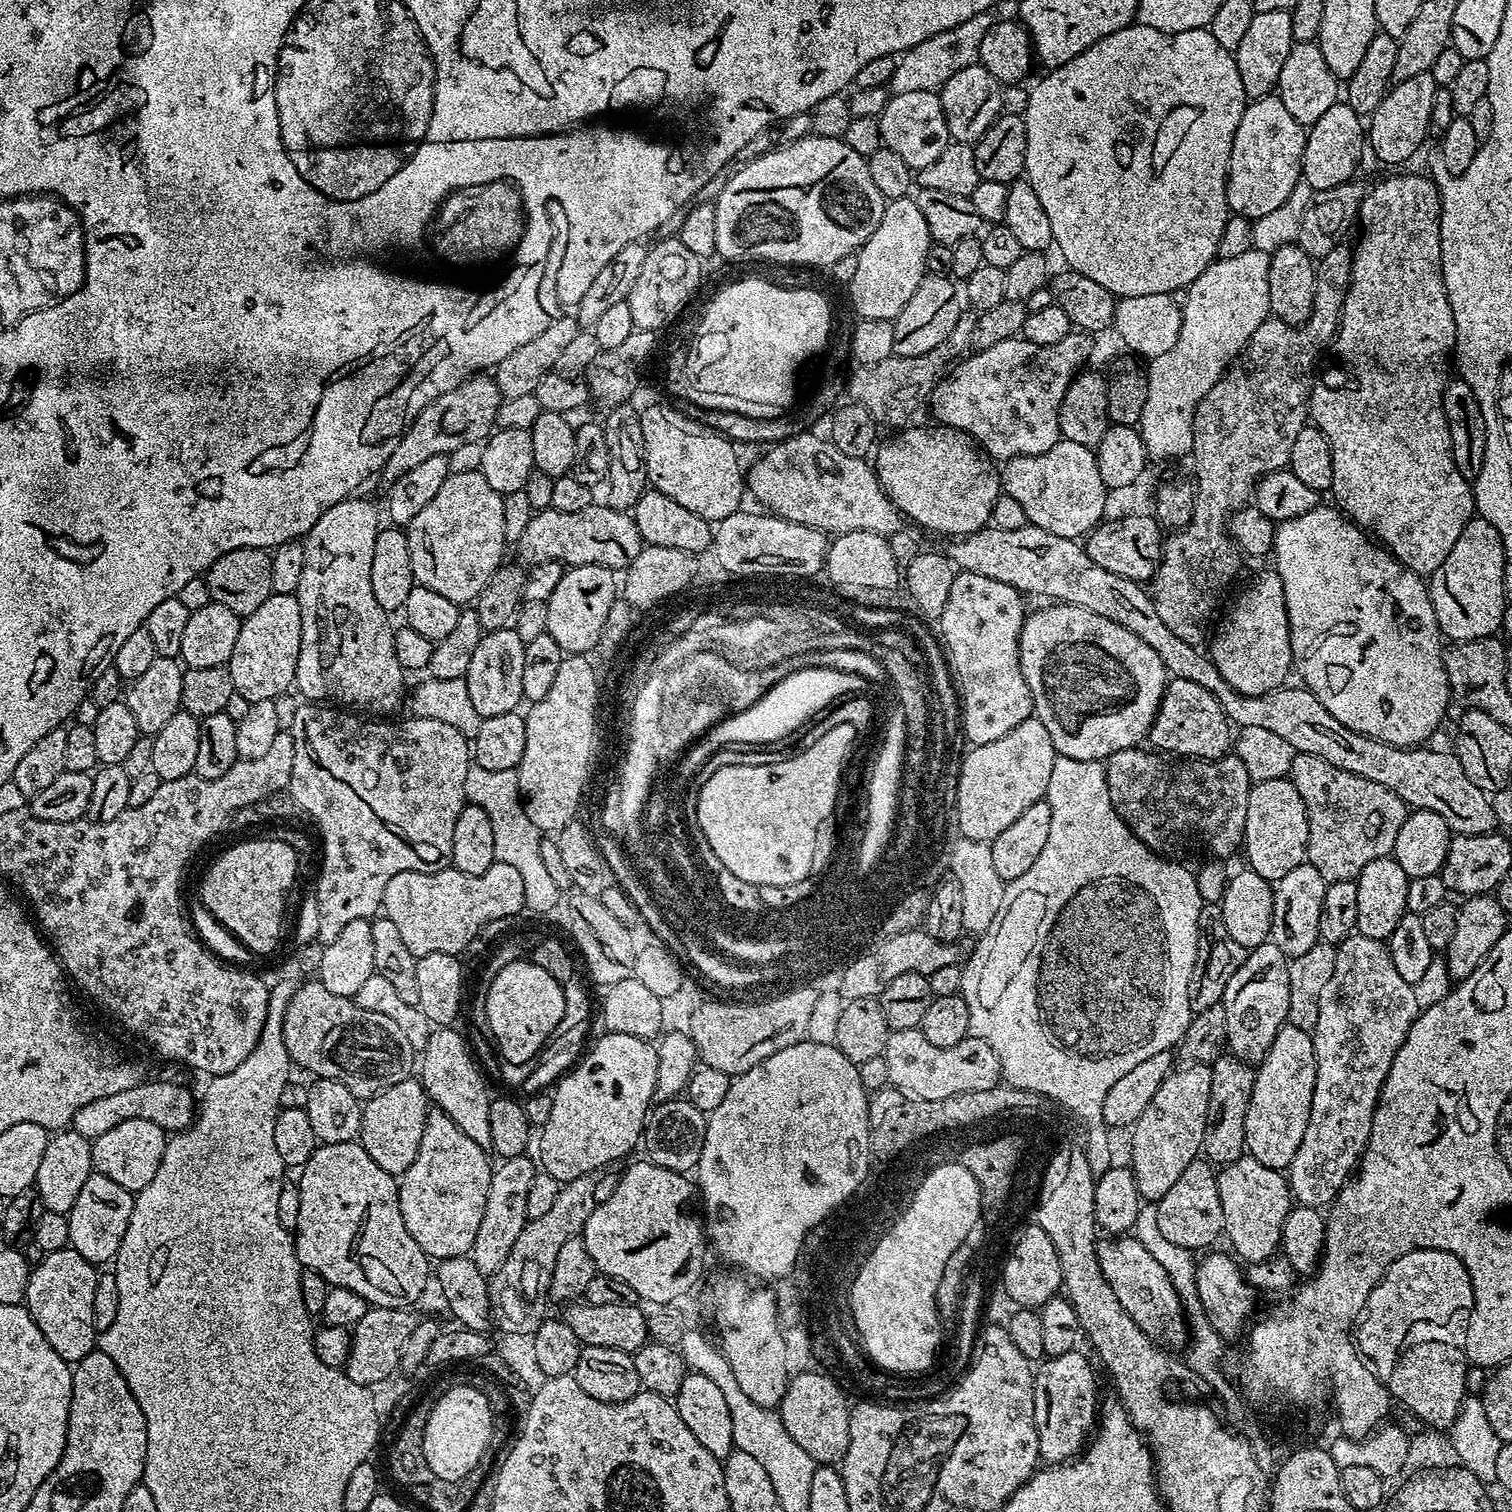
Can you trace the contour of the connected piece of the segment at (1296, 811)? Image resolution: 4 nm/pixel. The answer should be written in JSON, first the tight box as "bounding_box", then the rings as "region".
{"bounding_box":[1242,778,1308,882],"region":[[[1270,778],[1253,783],[1246,802],[1242,855],[1247,867],[1269,882],[1282,879],[1294,870],[1294,866],[1305,863],[1308,855],[1308,815],[1302,794],[1298,794],[1291,779]]]}

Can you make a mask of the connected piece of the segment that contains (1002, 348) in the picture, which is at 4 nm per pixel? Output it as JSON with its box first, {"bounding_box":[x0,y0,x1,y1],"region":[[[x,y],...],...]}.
{"bounding_box":[930,330,1092,462],"region":[[[1073,330],[1066,338],[1062,338],[1062,342],[1054,342],[1054,346],[1038,346],[1034,342],[1023,338],[1013,338],[1010,340],[1003,340],[1002,342],[994,342],[994,346],[979,349],[975,354],[965,355],[963,359],[951,369],[950,375],[947,378],[941,379],[936,387],[933,388],[930,397],[932,412],[940,419],[937,421],[939,421],[941,425],[949,428],[956,428],[958,431],[971,436],[972,439],[992,457],[993,461],[1007,462],[1013,460],[1015,456],[1046,454],[1046,450],[1050,450],[1050,446],[1054,446],[1062,438],[1060,435],[1060,427],[1058,426],[1058,410],[1062,402],[1062,394],[1066,394],[1070,382],[1077,379],[1079,372],[1076,371],[1088,360],[1088,351],[1092,348],[1092,344],[1088,340],[1091,340],[1089,333]]]}

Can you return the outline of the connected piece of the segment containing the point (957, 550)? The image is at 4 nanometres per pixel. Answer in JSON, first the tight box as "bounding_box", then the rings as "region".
{"bounding_box":[946,523,1497,836],"region":[[[1029,523],[1022,530],[985,526],[968,536],[952,538],[947,542],[946,555],[956,563],[957,569],[986,574],[986,578],[1006,582],[1006,586],[1014,586],[1029,597],[1049,596],[1047,599],[1052,602],[1082,606],[1082,610],[1090,610],[1090,614],[1102,614],[1102,618],[1110,618],[1110,622],[1126,626],[1126,630],[1138,634],[1138,638],[1142,638],[1142,642],[1146,642],[1146,646],[1162,658],[1169,677],[1198,682],[1198,686],[1210,690],[1237,729],[1246,726],[1265,728],[1290,742],[1296,752],[1314,754],[1330,762],[1330,766],[1338,766],[1338,770],[1378,782],[1378,786],[1386,786],[1386,790],[1398,794],[1400,801],[1409,809],[1430,810],[1446,818],[1449,828],[1457,836],[1497,831],[1489,793],[1470,782],[1466,770],[1462,770],[1462,762],[1458,762],[1451,751],[1435,752],[1428,748],[1432,746],[1399,748],[1378,742],[1378,738],[1358,734],[1358,730],[1342,726],[1342,722],[1338,722],[1338,718],[1334,718],[1334,714],[1318,702],[1315,694],[1303,686],[1281,686],[1261,696],[1247,696],[1234,690],[1234,686],[1218,674],[1218,666],[1214,666],[1207,651],[1190,642],[1182,642],[1174,630],[1167,628],[1154,606],[1149,589],[1143,583],[1102,570],[1102,566],[1086,554],[1083,543],[1058,538],[1058,534],[1050,534],[1050,530],[1042,530]]]}

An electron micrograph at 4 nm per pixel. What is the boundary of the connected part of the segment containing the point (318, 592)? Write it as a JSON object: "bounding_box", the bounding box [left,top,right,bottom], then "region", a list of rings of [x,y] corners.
{"bounding_box":[294,498,406,718],"region":[[[360,498],[330,506],[302,540],[306,567],[295,593],[302,610],[302,646],[294,688],[305,701],[331,702],[384,718],[406,700],[406,673],[394,654],[396,634],[393,625],[388,625],[389,613],[378,606],[370,586],[370,562],[382,512],[370,501],[356,499]]]}

